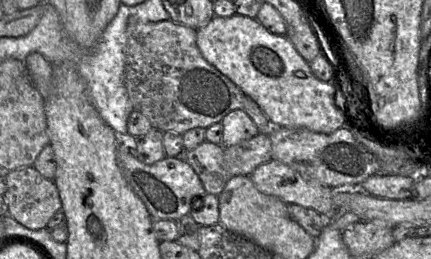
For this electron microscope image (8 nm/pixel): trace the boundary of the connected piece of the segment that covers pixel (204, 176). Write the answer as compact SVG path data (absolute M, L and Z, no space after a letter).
M204 141L196 148L179 155L199 176L206 193L217 196L233 177L224 169L223 149L221 145Z

